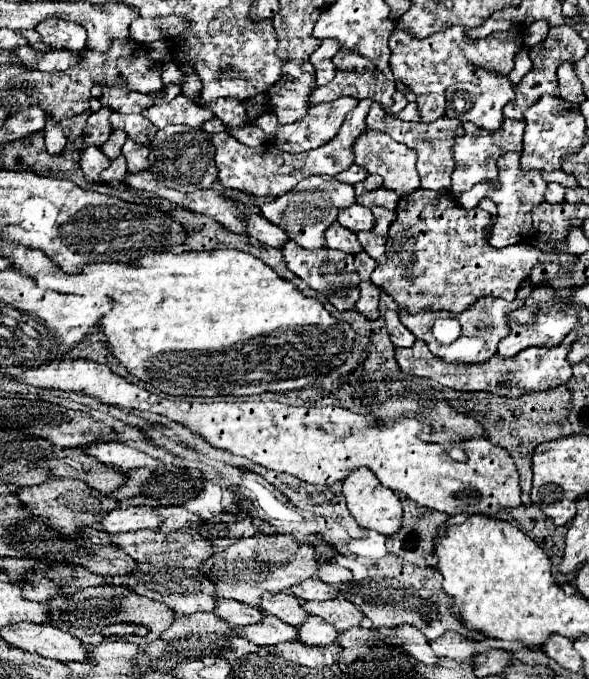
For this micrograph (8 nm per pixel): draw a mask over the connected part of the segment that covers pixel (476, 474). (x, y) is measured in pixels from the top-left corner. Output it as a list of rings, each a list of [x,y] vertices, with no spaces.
[[[61,360],[41,368],[25,368],[17,374],[17,380],[39,388],[83,392],[103,404],[163,414],[201,434],[217,448],[227,448],[273,472],[291,474],[315,486],[329,486],[335,480],[343,480],[351,470],[367,466],[383,486],[409,496],[421,506],[447,512],[449,516],[489,516],[523,506],[519,472],[505,448],[495,446],[487,438],[471,438],[463,446],[467,462],[457,462],[449,458],[449,452],[441,444],[421,440],[419,434],[429,432],[429,428],[413,418],[399,418],[397,424],[389,428],[375,428],[367,416],[339,406],[307,408],[281,402],[189,402],[161,398],[137,384],[129,384],[105,364],[89,360]]]

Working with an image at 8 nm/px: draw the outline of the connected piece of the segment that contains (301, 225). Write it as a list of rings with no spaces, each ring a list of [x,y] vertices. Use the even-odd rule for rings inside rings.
[[[309,176],[301,180],[301,184],[297,184],[293,190],[289,190],[285,196],[265,202],[261,206],[261,214],[279,228],[285,228],[285,232],[289,232],[289,238],[295,240],[299,246],[317,250],[325,246],[323,232],[335,222],[337,210],[341,206],[351,206],[353,202],[355,202],[353,186],[343,184],[333,176]]]

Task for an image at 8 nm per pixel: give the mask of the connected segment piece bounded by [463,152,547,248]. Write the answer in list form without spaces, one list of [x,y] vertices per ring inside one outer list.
[[[505,152],[505,156],[497,160],[497,168],[499,168],[499,176],[495,178],[497,184],[493,184],[493,180],[483,180],[481,184],[475,184],[473,190],[467,190],[463,194],[485,194],[497,204],[497,220],[491,230],[489,244],[493,244],[495,248],[503,248],[521,242],[529,234],[531,210],[533,206],[543,202],[547,182],[541,178],[539,172],[525,172],[519,168],[519,152]]]

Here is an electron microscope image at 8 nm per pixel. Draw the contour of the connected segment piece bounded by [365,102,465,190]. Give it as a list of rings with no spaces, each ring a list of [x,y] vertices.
[[[373,102],[365,122],[367,122],[367,128],[381,130],[381,132],[389,134],[393,140],[403,142],[409,148],[417,150],[417,172],[419,172],[419,178],[421,178],[421,188],[427,188],[427,190],[449,188],[451,172],[455,168],[453,144],[455,144],[455,138],[461,136],[461,132],[465,132],[461,120],[449,120],[447,116],[441,116],[435,122],[429,122],[429,124],[427,122],[403,122],[399,118],[393,118],[391,114],[387,114],[377,102]]]

